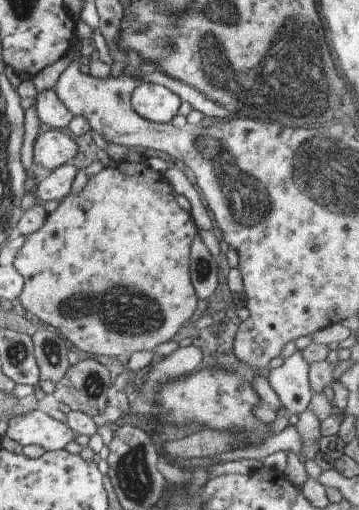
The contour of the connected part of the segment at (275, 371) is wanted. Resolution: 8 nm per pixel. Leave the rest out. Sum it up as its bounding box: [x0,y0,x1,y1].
[268,350,309,414]

